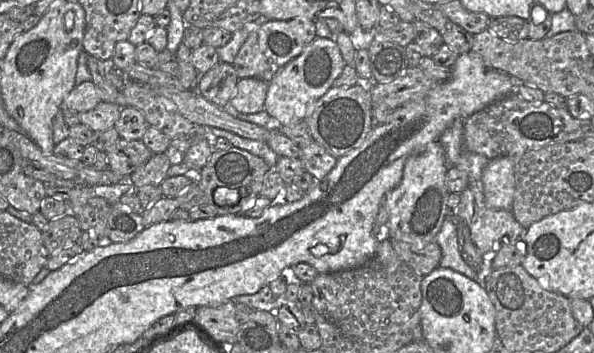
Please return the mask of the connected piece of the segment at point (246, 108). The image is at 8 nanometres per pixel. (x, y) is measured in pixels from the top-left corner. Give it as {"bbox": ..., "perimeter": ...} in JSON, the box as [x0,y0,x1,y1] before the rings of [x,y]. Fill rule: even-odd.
{"bbox":[229,78,268,113],"perimeter":[[[241,78],[229,105],[242,113],[257,113],[264,110],[268,82],[257,78]]]}

